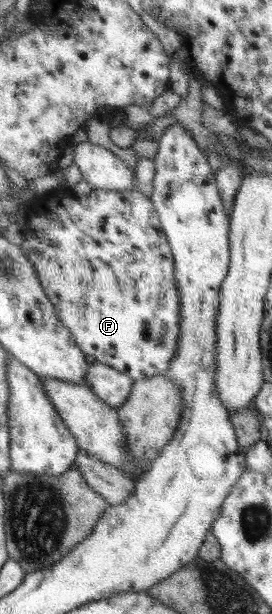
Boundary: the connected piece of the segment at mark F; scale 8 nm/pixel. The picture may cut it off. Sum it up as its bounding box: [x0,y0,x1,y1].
[20,188,180,380]

